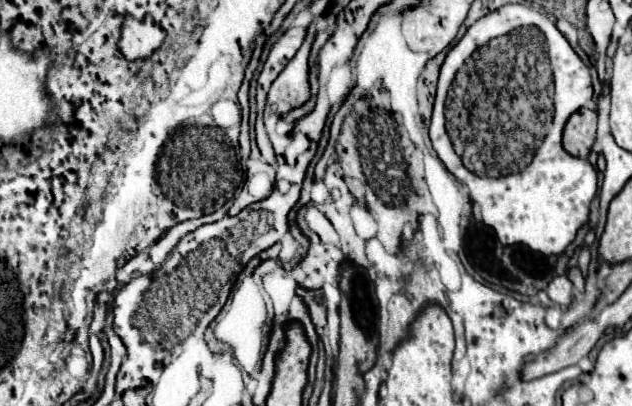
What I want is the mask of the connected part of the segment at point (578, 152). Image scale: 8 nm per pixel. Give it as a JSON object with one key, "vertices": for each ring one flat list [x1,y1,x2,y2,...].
{"vertices":[[579,109,573,113,563,129,563,149,579,159,587,159,591,145,595,141,597,115,589,109]]}

